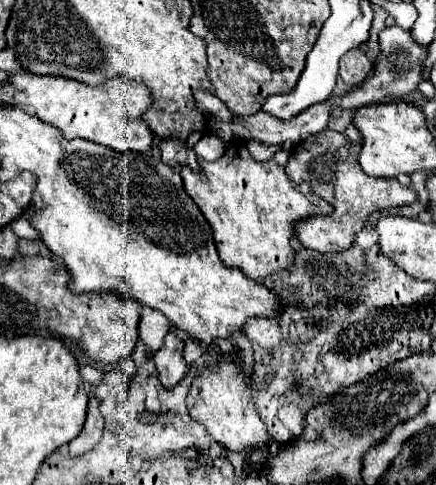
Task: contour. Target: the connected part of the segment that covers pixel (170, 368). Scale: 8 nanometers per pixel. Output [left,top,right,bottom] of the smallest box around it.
[153,332,189,388]

